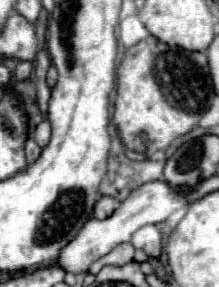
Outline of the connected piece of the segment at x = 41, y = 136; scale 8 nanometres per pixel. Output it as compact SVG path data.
M42 121L42 123L36 125L34 141L36 141L40 147L46 147L46 145L48 145L48 139L50 139L50 123L48 123L48 121Z

